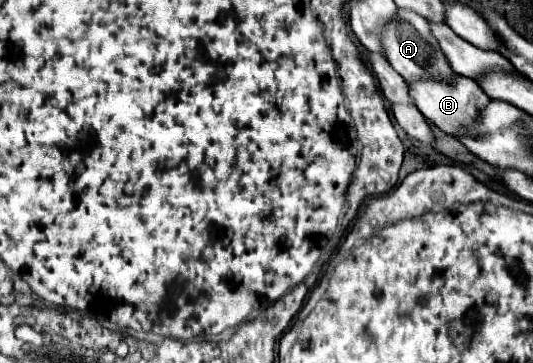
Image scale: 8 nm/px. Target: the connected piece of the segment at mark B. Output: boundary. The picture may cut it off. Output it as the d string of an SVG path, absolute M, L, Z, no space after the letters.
M459 77L455 83L447 85L447 83L437 83L437 81L417 81L417 83L409 83L409 93L415 99L417 109L425 115L425 119L429 119L431 123L435 123L441 131L449 133L449 135L463 135L467 125L475 123L479 119L479 111L491 101L487 97L487 93L477 85L477 81L469 79L469 77Z

